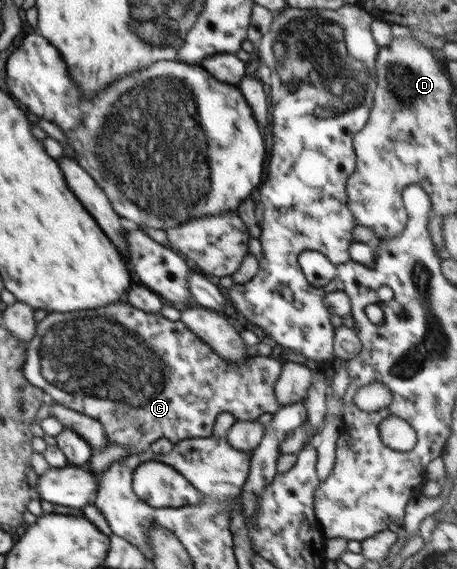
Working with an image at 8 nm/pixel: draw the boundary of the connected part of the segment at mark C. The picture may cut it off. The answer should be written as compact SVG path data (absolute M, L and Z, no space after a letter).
M121 301L116 305L108 305L98 310L74 311L74 313L50 312L43 321L37 324L35 335L27 344L27 358L24 363L23 374L31 385L38 387L44 391L49 400L63 405L64 407L76 410L90 417L100 417L97 419L106 431L107 439L112 444L118 443L129 447L132 454L140 454L150 450L150 445L160 437L169 438L169 440L177 445L185 439L194 439L212 436L212 428L218 417L223 411L231 413L237 421L256 420L263 413L275 414L282 405L278 404L274 392L281 367L284 360L275 356L259 356L246 358L241 362L227 362L220 357L216 351L212 349L204 340L201 340L190 329L185 328L185 324L179 321L169 321L165 319L161 313L146 313L144 311L132 307L128 302Z

